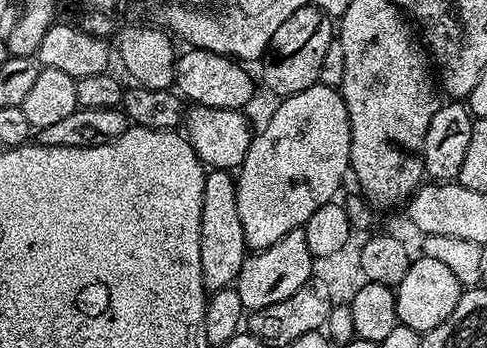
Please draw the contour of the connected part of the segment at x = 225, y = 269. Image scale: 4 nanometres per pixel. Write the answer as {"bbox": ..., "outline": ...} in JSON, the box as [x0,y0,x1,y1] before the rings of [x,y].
{"bbox":[200,170,248,292],"outline":[[[210,170],[204,181],[204,198],[200,213],[200,274],[206,292],[230,288],[237,280],[247,256],[248,245],[239,220],[236,182],[226,170]]]}

